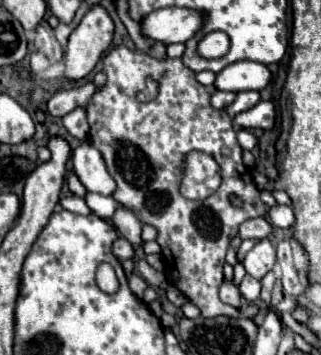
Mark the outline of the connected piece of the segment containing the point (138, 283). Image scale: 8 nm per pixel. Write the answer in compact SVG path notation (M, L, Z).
M136 272L128 276L128 284L130 284L130 290L132 290L138 298L142 298L142 294L144 294L144 290L146 290L146 286L148 286L148 284L144 282L144 278L138 276Z

